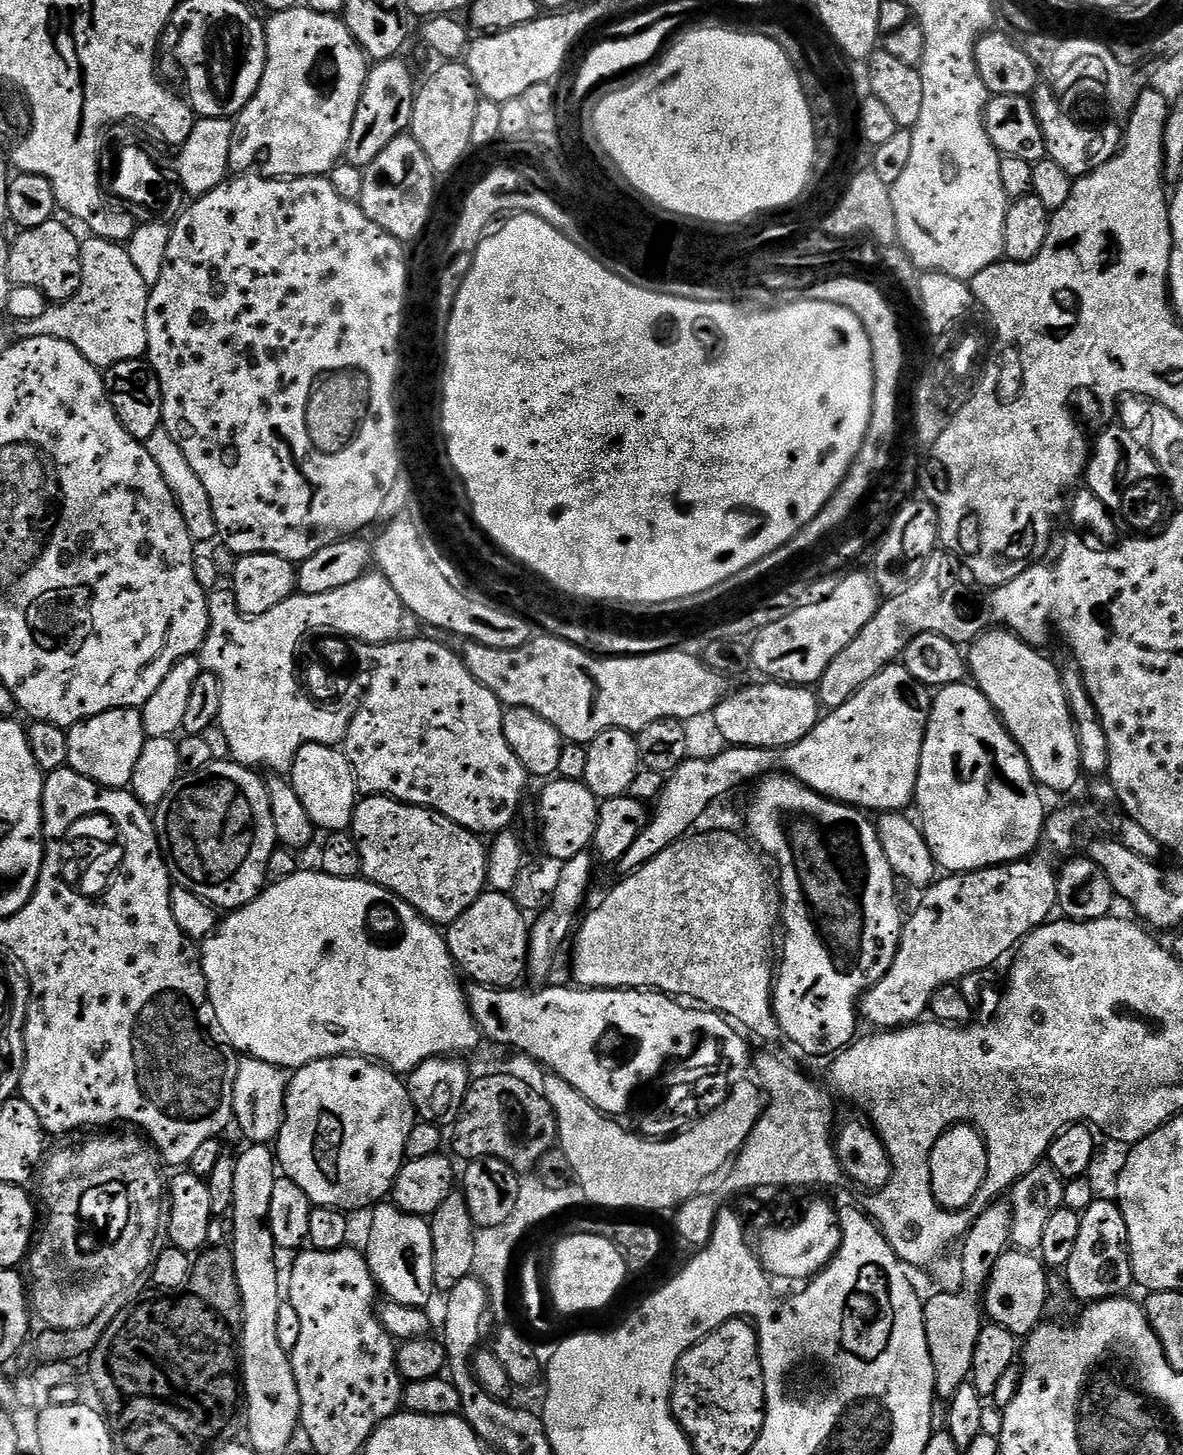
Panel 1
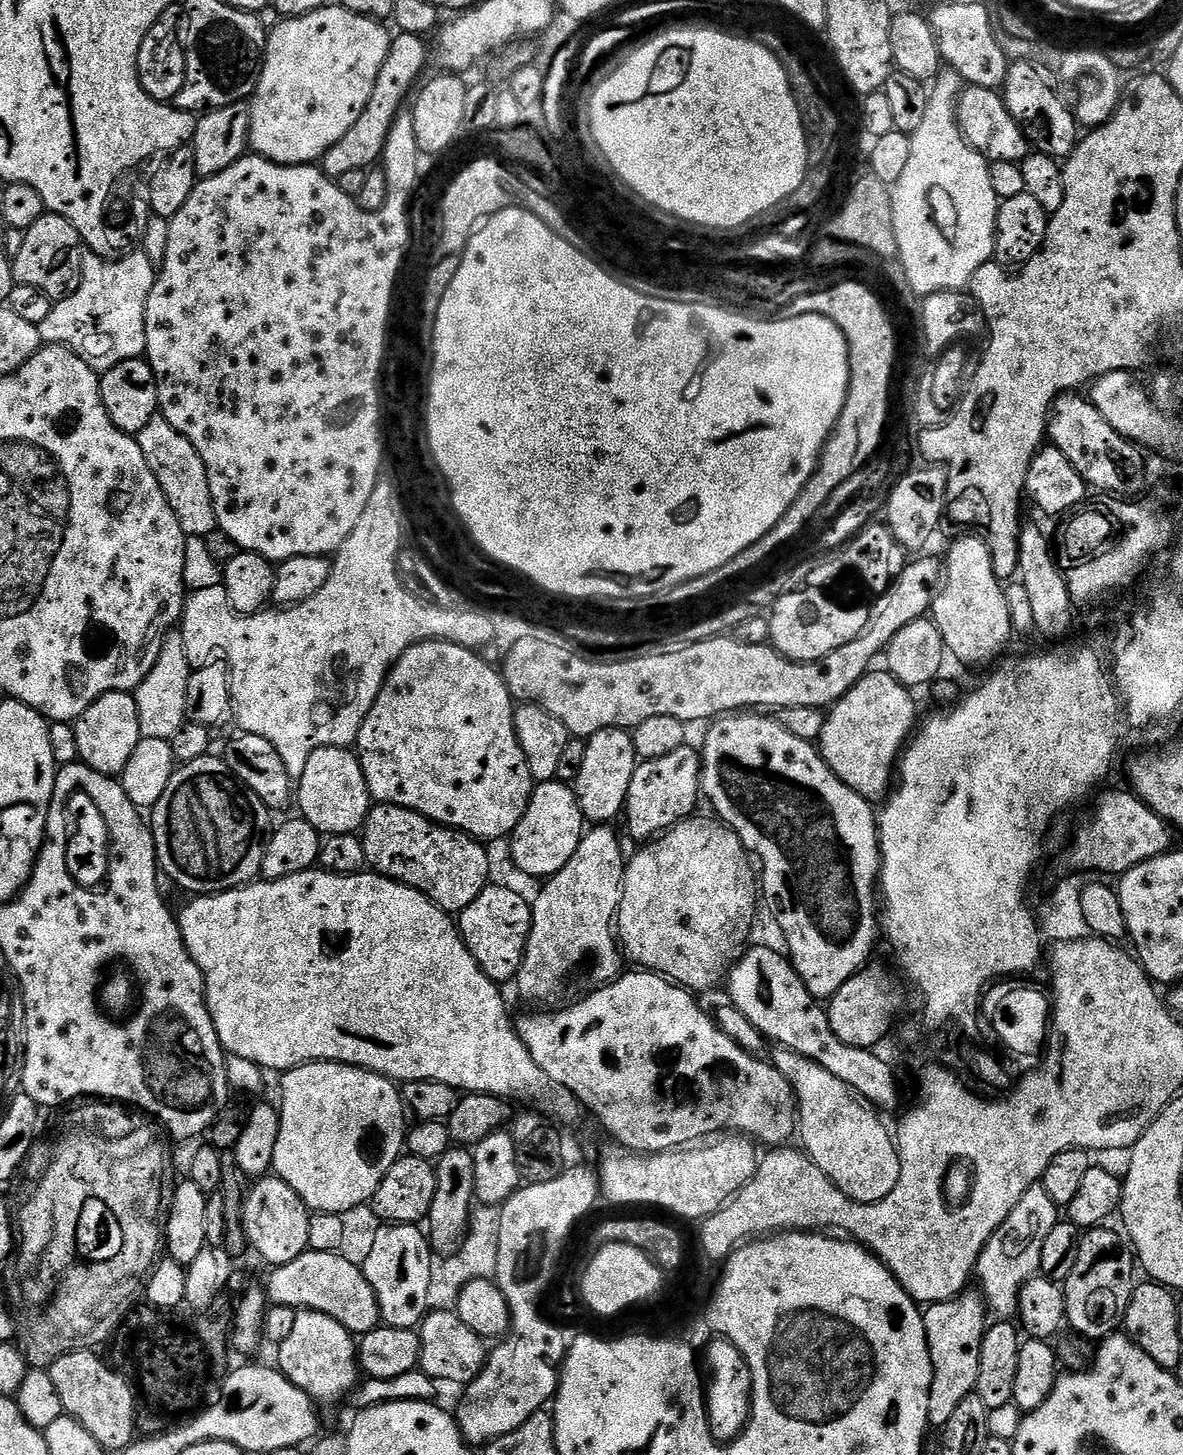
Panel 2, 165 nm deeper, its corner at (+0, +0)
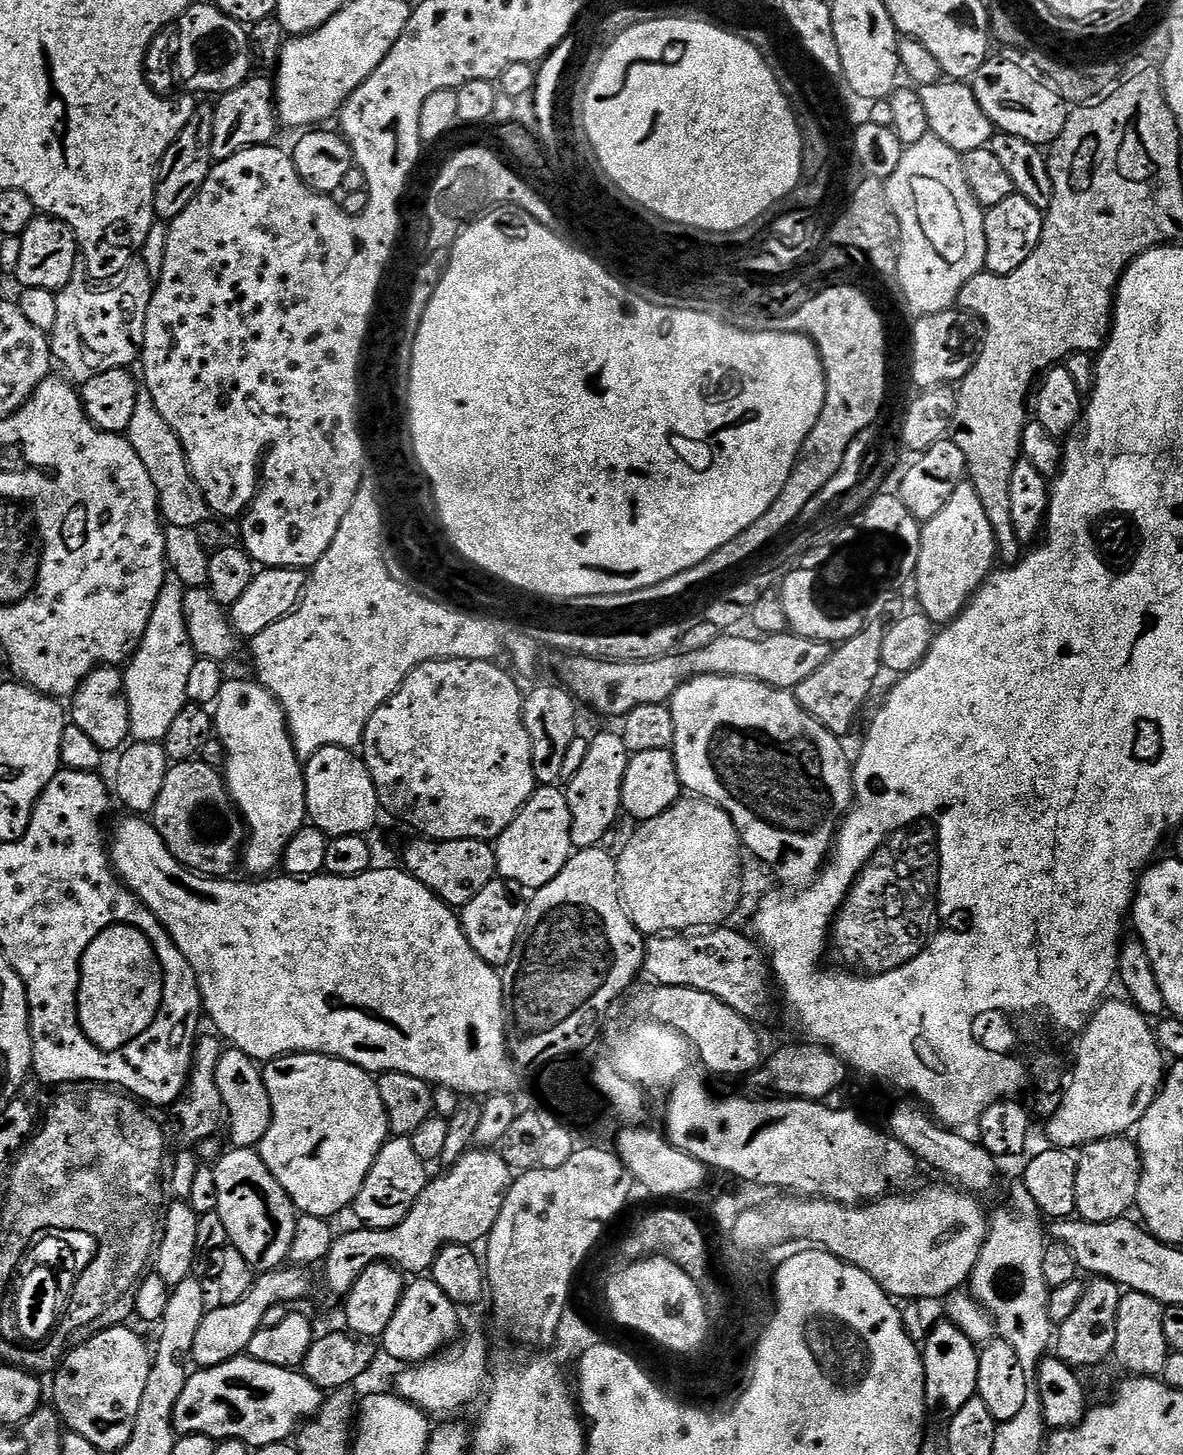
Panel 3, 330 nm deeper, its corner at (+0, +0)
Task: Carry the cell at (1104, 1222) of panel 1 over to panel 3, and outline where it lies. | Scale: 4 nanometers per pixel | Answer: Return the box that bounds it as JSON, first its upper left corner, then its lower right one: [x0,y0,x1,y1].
[1054,1279,1121,1369]

